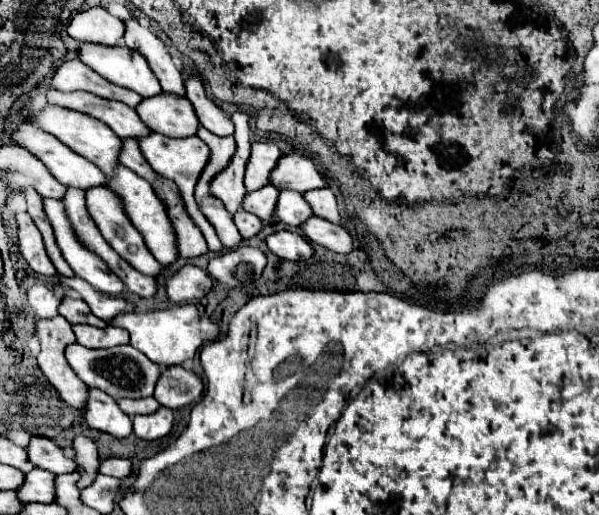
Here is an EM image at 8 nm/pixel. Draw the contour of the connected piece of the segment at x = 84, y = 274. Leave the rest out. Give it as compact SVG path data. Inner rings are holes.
M46 198L44 210L48 214L48 220L52 222L54 236L62 250L62 256L66 258L70 268L76 272L76 276L80 276L82 280L86 280L88 284L92 284L96 290L104 294L118 296L124 290L124 282L120 282L120 278L106 266L106 262L96 252L82 246L82 242L78 240L70 224L70 218L64 210L62 200Z

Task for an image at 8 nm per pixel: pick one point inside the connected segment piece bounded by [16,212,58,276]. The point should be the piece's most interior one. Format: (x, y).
(31, 245)

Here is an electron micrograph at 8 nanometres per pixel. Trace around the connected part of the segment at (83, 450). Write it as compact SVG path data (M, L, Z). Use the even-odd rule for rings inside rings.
M78 436L74 440L74 450L76 450L76 464L78 464L78 472L80 472L80 488L88 488L100 468L100 456L98 456L98 448L96 444L86 438L86 436Z

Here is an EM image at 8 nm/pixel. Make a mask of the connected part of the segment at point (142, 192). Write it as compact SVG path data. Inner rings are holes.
M120 164L120 166L116 168L116 174L110 178L108 188L122 196L122 200L124 200L124 210L126 210L128 218L132 220L132 224L134 224L134 226L140 230L140 234L144 236L146 246L150 248L150 252L154 254L154 258L158 258L160 264L164 264L164 266L174 264L174 262L180 258L178 248L176 248L176 232L174 232L174 226L172 226L170 218L168 218L168 212L166 212L164 202L156 196L156 192L154 192L154 188L150 186L150 182L146 182L144 178L132 174L132 170L128 170L126 166Z

